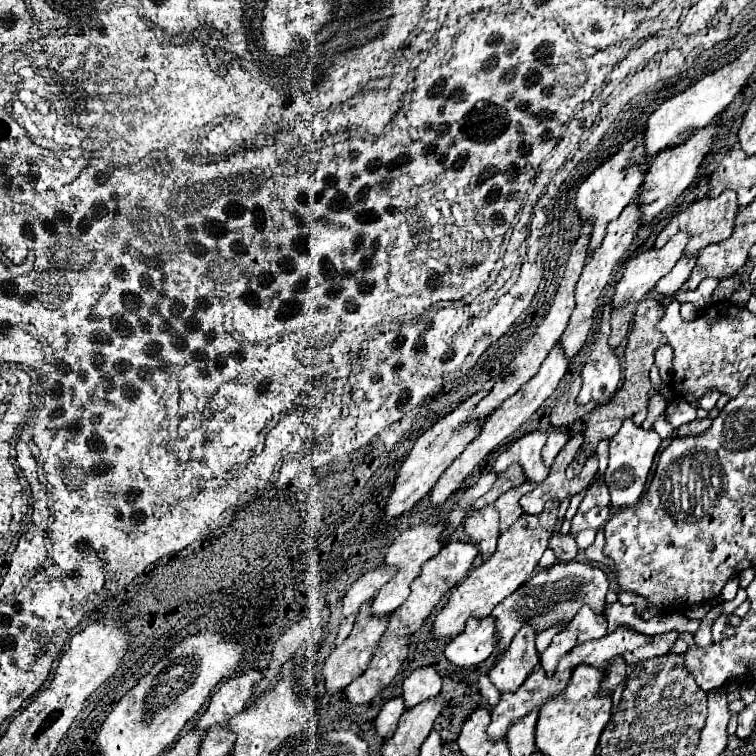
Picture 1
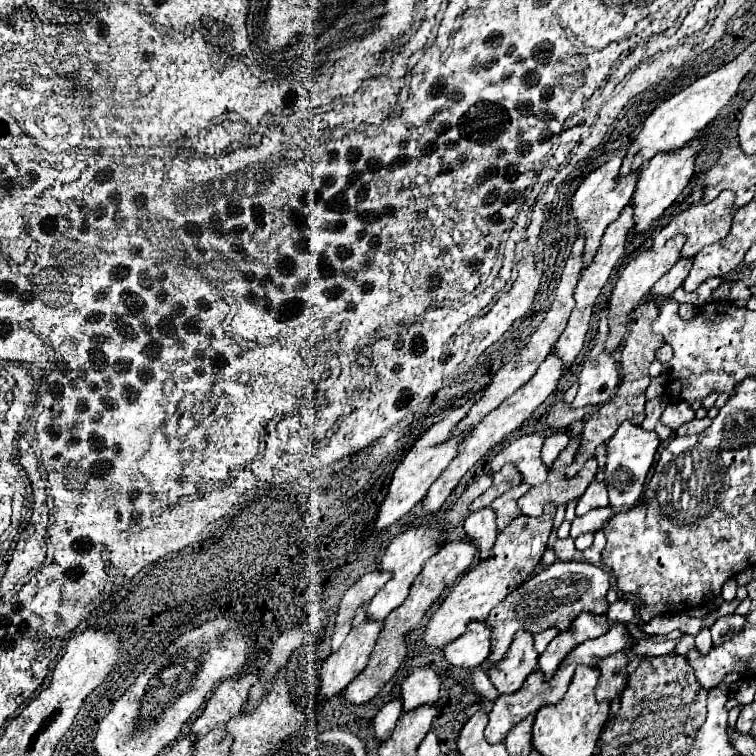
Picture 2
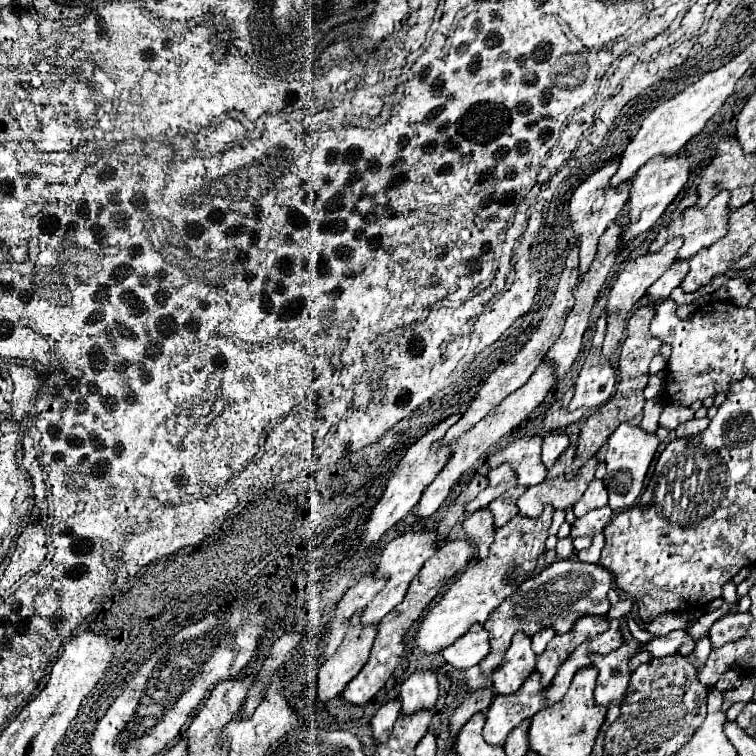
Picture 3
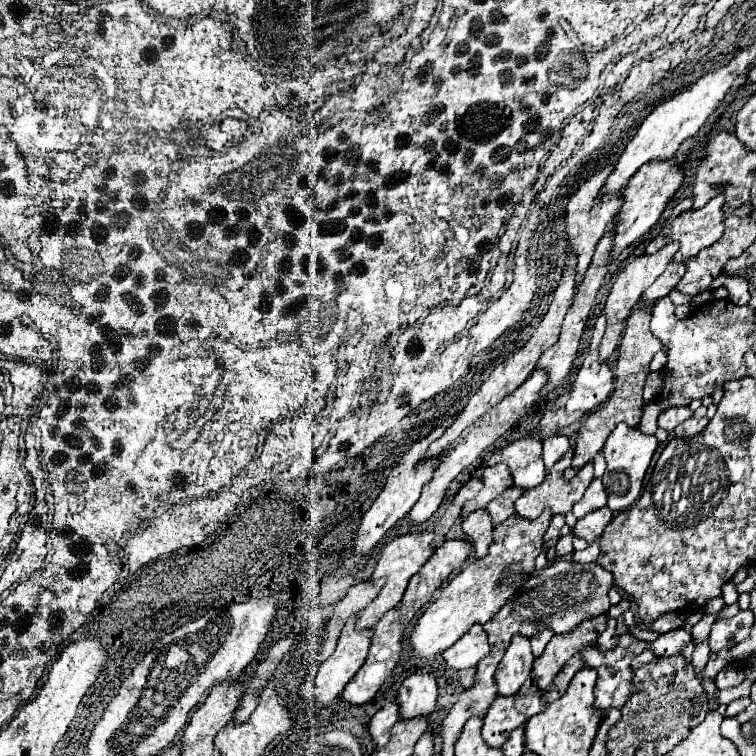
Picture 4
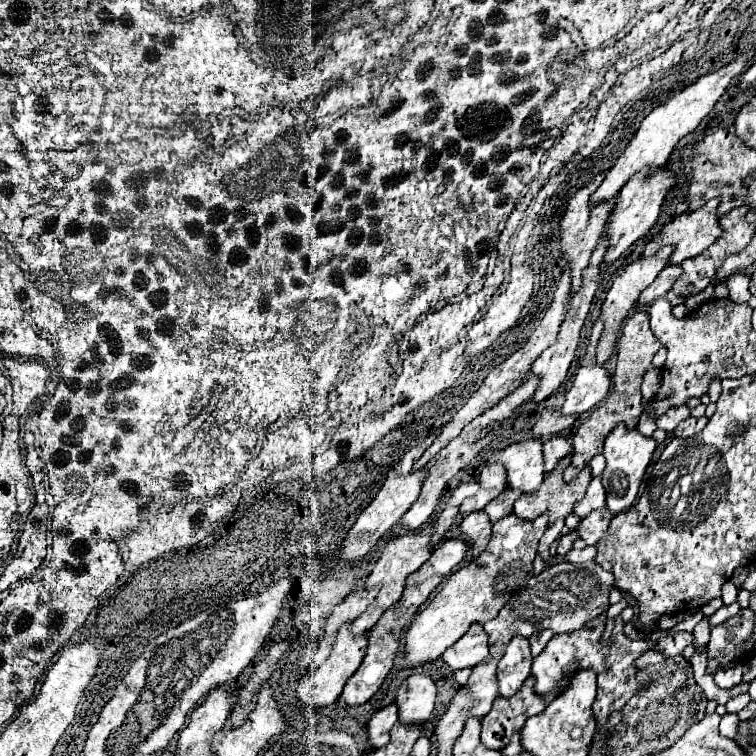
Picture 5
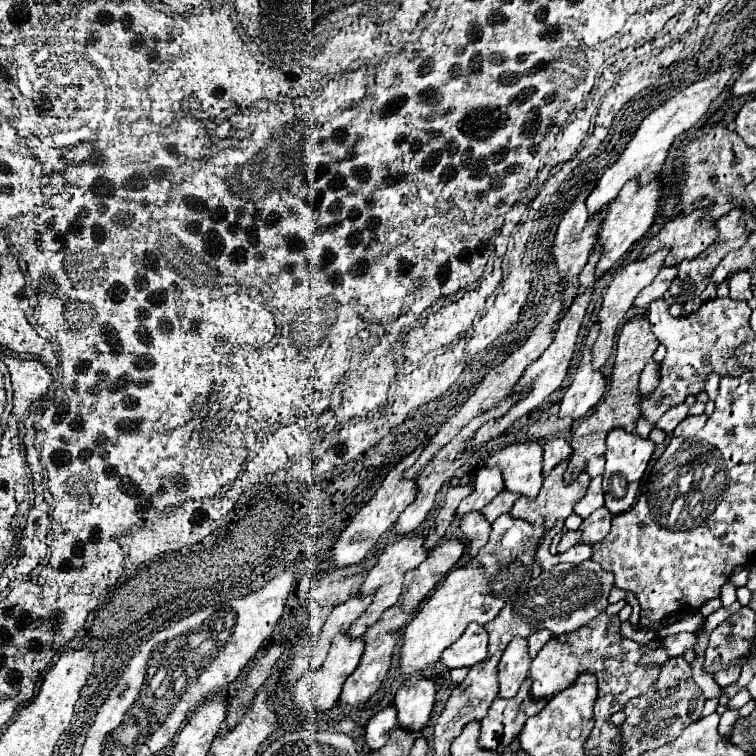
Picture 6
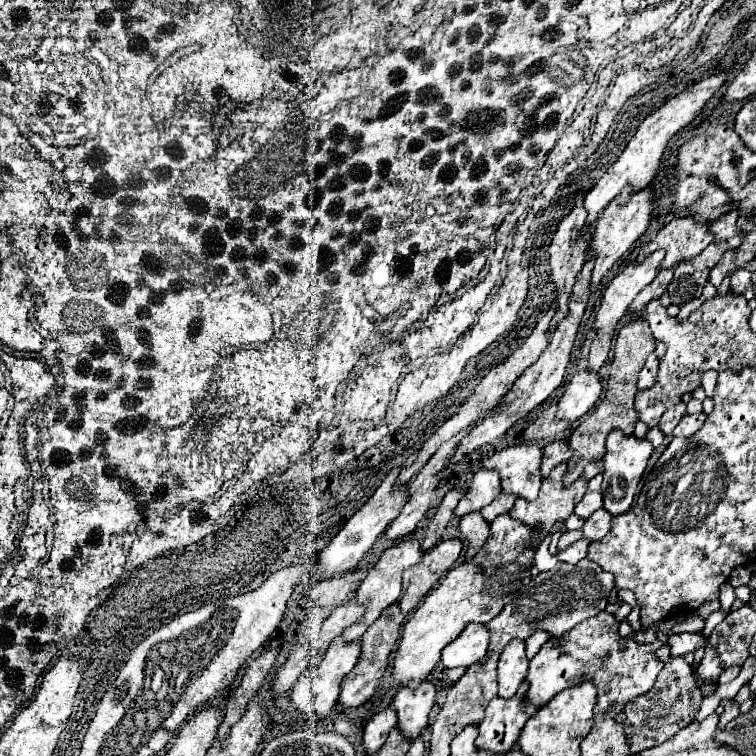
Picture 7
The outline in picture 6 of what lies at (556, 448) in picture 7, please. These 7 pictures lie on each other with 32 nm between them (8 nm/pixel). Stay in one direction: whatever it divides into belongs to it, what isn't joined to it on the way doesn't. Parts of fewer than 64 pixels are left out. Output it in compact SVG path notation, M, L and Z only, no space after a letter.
M554 438L544 442L544 476L548 476L558 462L570 458L570 454L572 454L572 448L564 438Z

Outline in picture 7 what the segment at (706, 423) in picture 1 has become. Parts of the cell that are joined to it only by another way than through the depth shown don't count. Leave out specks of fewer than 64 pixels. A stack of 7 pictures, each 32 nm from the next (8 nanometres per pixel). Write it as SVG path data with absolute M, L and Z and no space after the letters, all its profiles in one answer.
M702 412L702 414L686 414L686 416L680 420L678 428L676 428L672 434L674 434L674 436L690 438L690 436L694 436L694 434L702 428L704 418L706 418L706 414L704 414L704 412Z

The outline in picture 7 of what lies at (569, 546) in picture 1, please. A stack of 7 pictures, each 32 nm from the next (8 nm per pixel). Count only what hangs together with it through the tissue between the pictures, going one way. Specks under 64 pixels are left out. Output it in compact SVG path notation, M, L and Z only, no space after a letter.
M574 530L574 532L564 532L558 540L558 550L566 550L570 544L574 544L576 540L582 538L582 532L580 530Z

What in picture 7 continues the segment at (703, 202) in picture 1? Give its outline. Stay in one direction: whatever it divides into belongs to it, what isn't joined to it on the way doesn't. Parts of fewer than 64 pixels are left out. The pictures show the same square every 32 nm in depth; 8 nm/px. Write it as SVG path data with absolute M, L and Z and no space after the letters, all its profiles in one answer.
M690 216L674 218L648 242L644 252L652 254L660 248L666 250L662 268L672 268L678 262L692 260L714 240L714 234L708 230L708 226L710 224L698 224Z

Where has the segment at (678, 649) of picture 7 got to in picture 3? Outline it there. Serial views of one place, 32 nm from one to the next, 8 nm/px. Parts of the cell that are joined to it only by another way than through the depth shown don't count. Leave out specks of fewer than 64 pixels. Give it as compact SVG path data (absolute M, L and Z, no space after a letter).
M674 630L666 636L654 636L652 640L642 642L640 650L650 652L652 656L670 656L678 650L678 646L684 642L684 638L686 638L684 630Z

